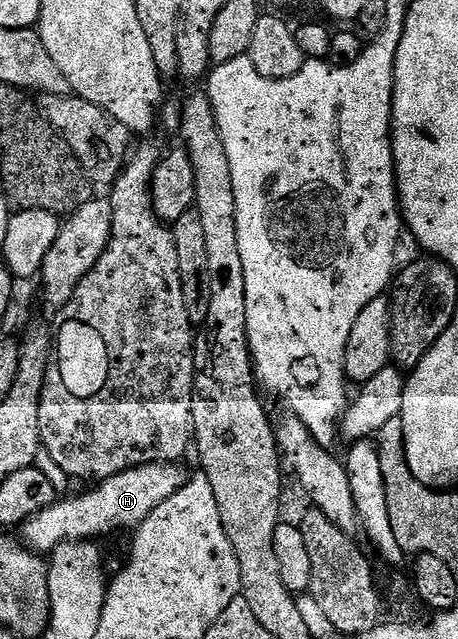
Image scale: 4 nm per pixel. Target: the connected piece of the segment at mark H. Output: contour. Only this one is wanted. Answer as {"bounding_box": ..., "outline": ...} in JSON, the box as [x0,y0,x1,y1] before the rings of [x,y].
{"bounding_box":[23,462,187,552],"outline":[[[176,462],[143,464],[104,479],[90,494],[81,494],[78,498],[62,497],[43,512],[25,519],[23,541],[31,550],[52,552],[56,546],[76,540],[100,539],[100,534],[111,533],[113,526],[117,530],[124,526],[139,527],[155,512],[155,508],[159,508],[159,504],[185,486],[187,473],[183,467]]]}

